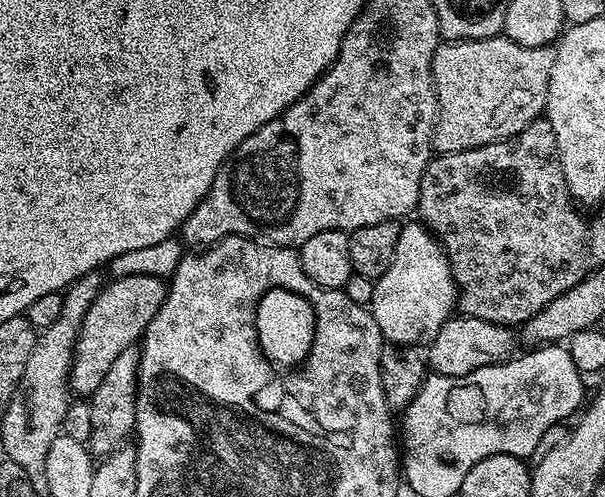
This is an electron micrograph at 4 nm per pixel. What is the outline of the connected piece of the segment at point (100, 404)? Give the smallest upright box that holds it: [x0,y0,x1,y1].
[86,344,139,459]

